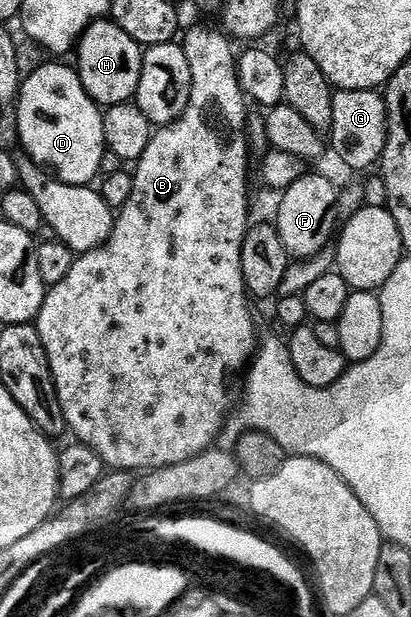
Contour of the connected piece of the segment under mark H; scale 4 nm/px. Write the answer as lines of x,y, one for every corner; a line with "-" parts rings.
112,19
92,21
81,34
76,53
75,65
80,72
83,87
98,105
124,105
136,98
145,58
143,46

